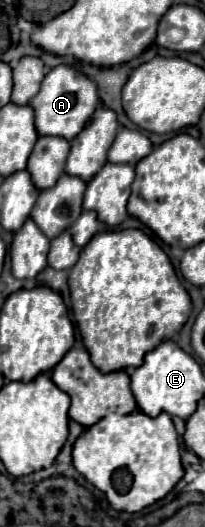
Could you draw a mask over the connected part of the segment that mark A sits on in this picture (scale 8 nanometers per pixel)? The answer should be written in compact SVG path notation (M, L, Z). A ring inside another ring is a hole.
M59 65L45 75L39 93L31 99L29 105L35 111L35 129L39 135L53 135L71 141L71 137L75 137L91 119L91 113L95 111L97 103L99 95L95 83L79 71L75 71L73 67Z

